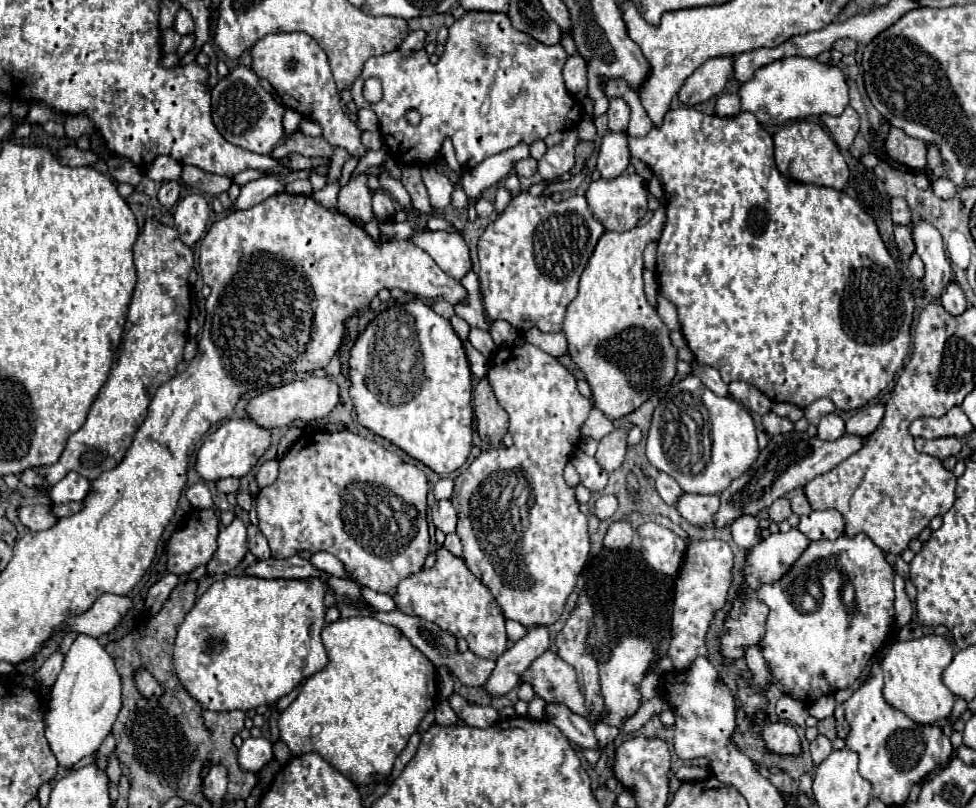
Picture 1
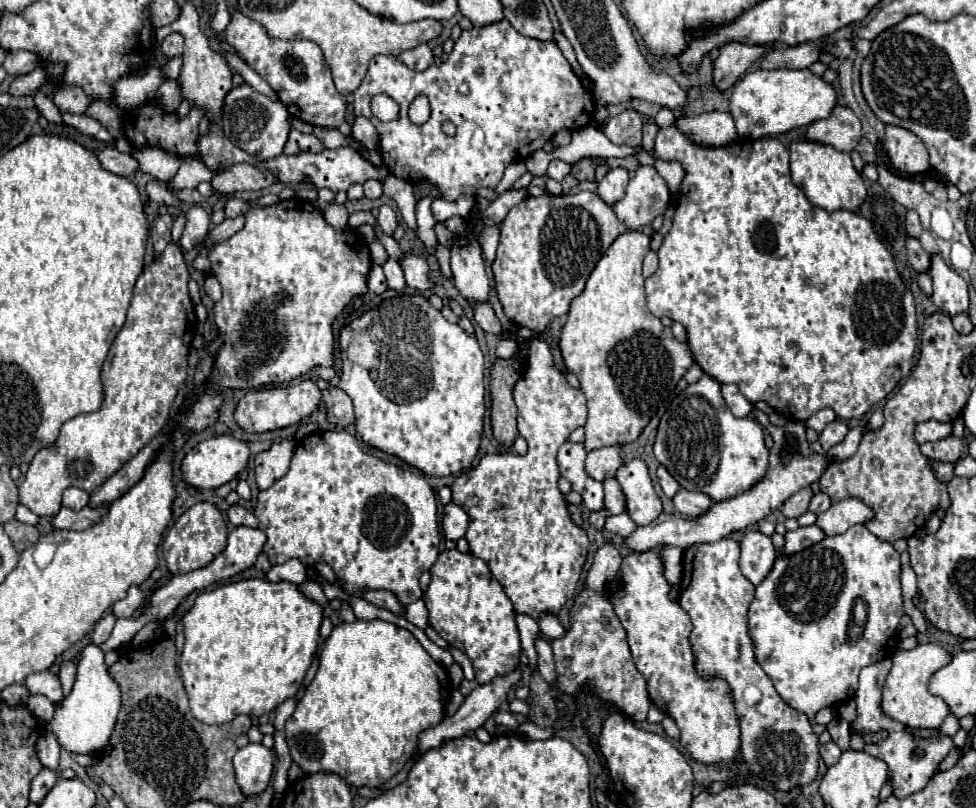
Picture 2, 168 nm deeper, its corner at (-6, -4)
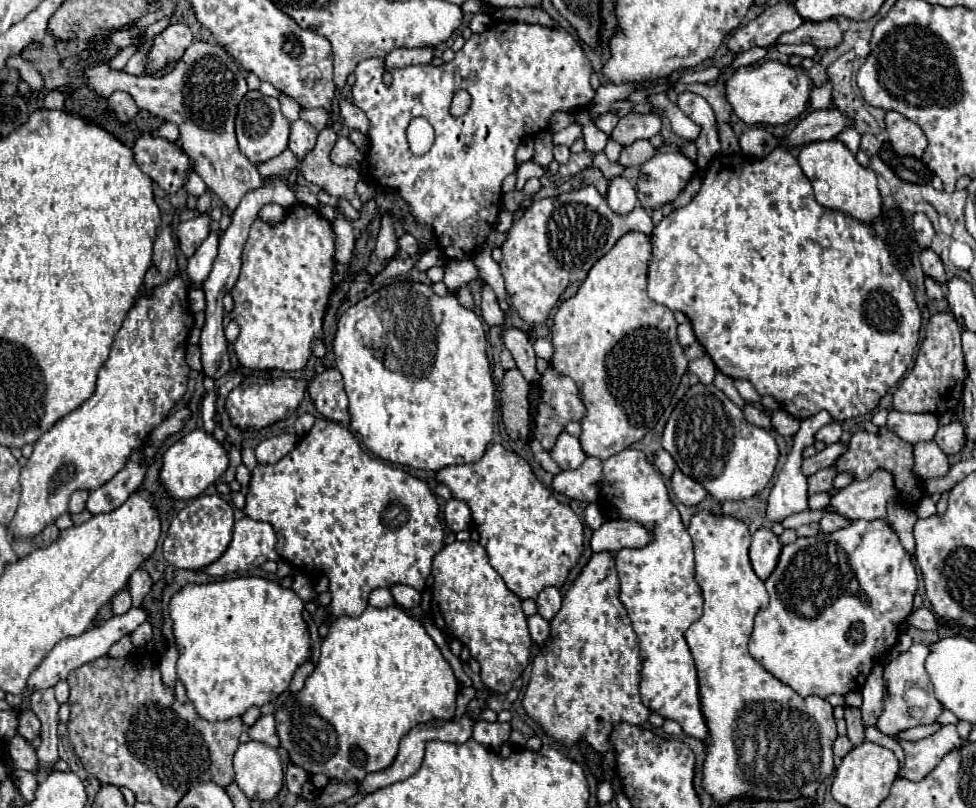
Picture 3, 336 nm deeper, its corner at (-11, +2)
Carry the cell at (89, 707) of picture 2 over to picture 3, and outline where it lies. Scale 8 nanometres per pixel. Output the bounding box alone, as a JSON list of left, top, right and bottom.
[112,589,132,615]

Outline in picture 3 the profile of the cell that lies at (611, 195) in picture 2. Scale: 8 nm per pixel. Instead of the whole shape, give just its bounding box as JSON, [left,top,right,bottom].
[606,177,638,215]

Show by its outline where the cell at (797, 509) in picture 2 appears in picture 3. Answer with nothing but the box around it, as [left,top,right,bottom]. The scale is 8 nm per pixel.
[808,467,836,495]

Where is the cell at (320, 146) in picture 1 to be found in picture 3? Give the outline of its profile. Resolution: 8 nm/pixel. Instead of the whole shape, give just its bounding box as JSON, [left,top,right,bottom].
[288,119,318,161]

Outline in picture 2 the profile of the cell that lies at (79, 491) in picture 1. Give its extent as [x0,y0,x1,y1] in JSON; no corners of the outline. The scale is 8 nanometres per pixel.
[63,487,89,511]

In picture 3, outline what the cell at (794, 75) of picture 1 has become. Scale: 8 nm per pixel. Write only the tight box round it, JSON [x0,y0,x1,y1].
[726,61,812,125]

